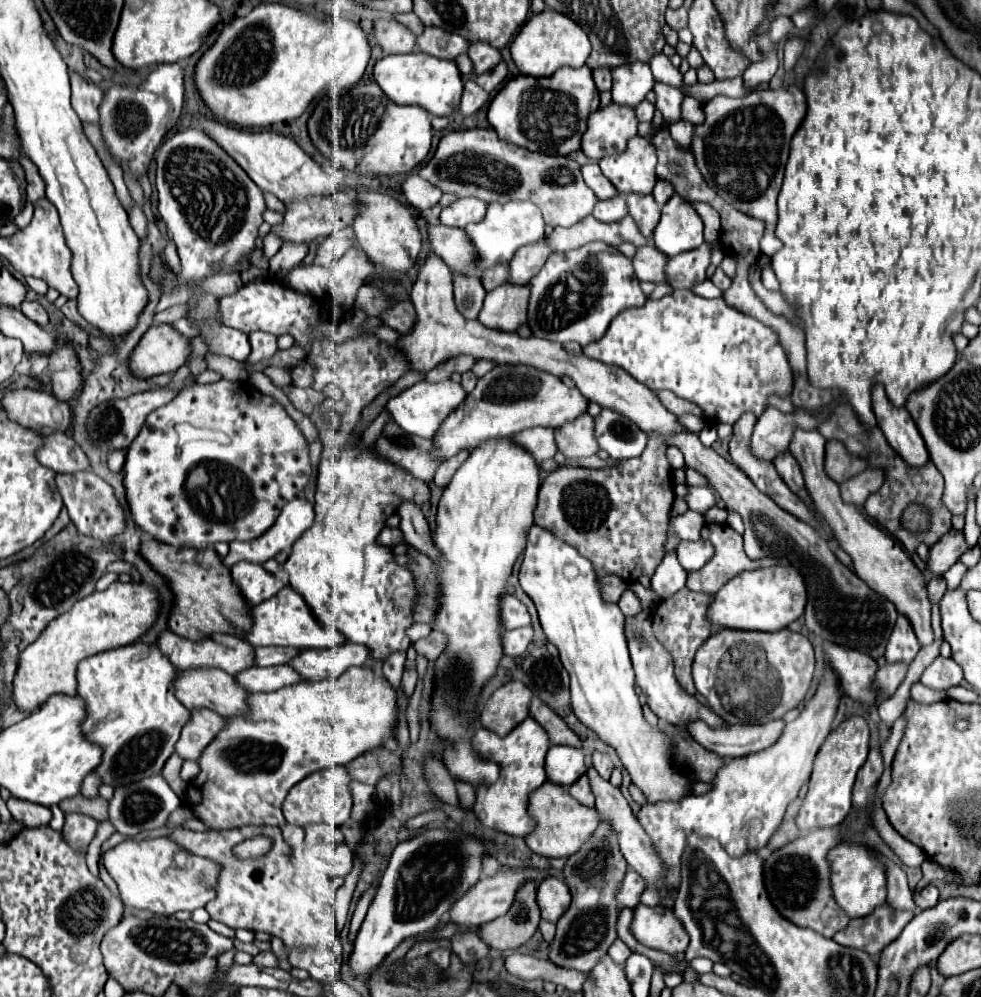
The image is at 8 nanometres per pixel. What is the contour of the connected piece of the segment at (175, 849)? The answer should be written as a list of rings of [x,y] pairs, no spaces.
[[[165,837],[145,841],[123,841],[103,853],[103,863],[119,887],[125,907],[147,909],[157,915],[173,915],[177,911],[195,911],[215,897],[219,865],[203,857],[185,853],[177,843]]]

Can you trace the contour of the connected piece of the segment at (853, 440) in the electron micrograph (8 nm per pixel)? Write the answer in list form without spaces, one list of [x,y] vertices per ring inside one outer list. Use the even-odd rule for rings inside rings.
[[[839,401],[839,405],[833,407],[833,413],[829,415],[829,419],[825,419],[819,425],[819,433],[827,441],[837,439],[837,441],[845,443],[847,449],[853,455],[861,455],[861,457],[869,459],[869,467],[879,467],[879,469],[885,471],[885,483],[883,483],[883,487],[877,493],[873,493],[873,497],[869,497],[865,501],[865,513],[871,519],[875,519],[881,527],[885,527],[893,537],[897,537],[909,553],[915,553],[915,549],[917,549],[919,543],[925,543],[927,547],[933,547],[941,539],[941,535],[945,535],[951,529],[951,513],[941,503],[943,477],[941,477],[941,473],[937,471],[937,467],[931,461],[927,465],[923,465],[923,467],[905,465],[905,461],[889,447],[889,443],[883,437],[881,429],[873,427],[871,433],[867,433],[865,427],[861,425],[859,417],[855,415],[853,407],[849,403],[843,403],[843,401]],[[911,503],[919,503],[919,505],[923,505],[931,513],[929,531],[925,531],[925,533],[911,533],[911,531],[903,529],[903,525],[901,525],[901,513]]]

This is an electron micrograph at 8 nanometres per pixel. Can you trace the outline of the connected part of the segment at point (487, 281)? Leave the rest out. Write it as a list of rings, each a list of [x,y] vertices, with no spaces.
[[[509,263],[505,265],[495,265],[493,269],[487,269],[483,275],[481,275],[481,283],[485,287],[485,291],[491,291],[495,289],[497,285],[505,283],[505,279],[509,277]]]

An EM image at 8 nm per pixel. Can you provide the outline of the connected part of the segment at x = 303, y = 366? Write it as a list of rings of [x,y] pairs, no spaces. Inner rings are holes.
[[[299,361],[293,367],[293,385],[297,387],[311,387],[313,383],[313,367],[309,361]]]

